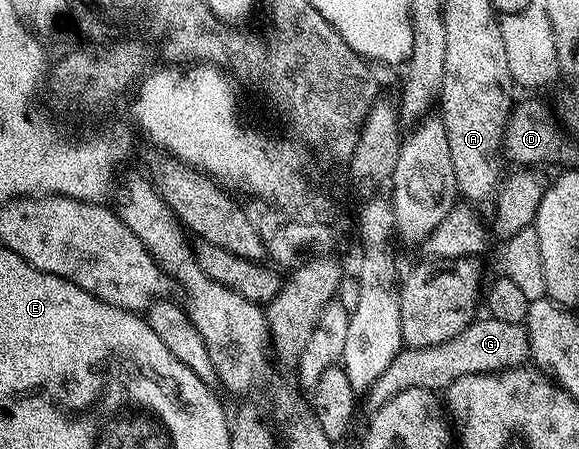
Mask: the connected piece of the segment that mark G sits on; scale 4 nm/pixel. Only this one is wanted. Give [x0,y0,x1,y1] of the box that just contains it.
[365,318,530,410]

